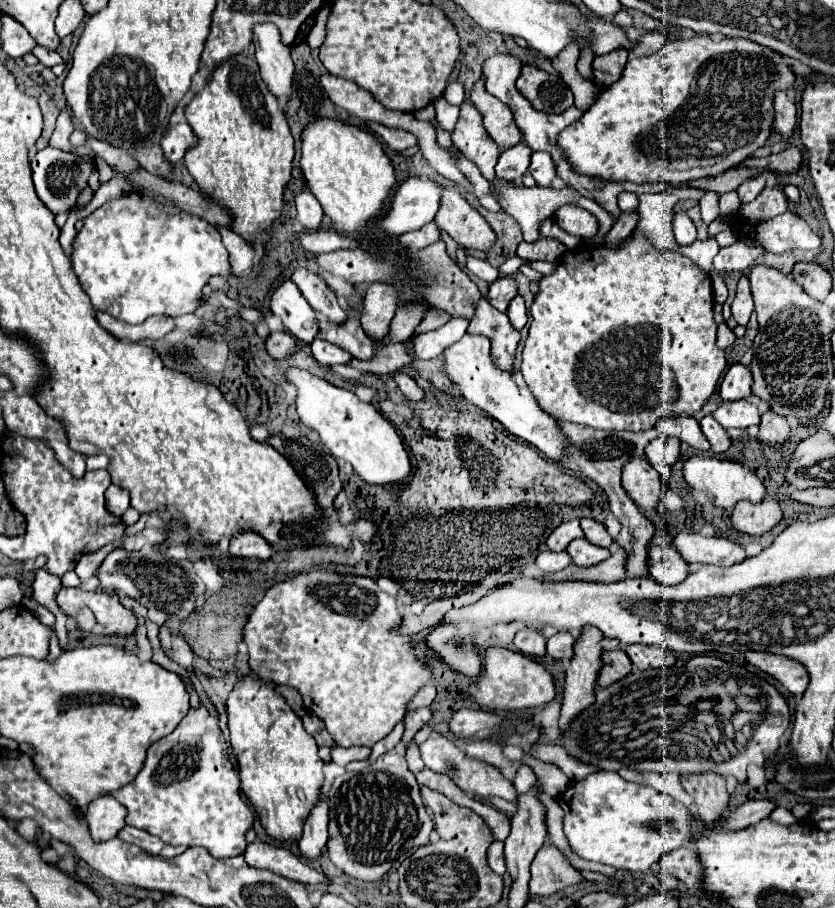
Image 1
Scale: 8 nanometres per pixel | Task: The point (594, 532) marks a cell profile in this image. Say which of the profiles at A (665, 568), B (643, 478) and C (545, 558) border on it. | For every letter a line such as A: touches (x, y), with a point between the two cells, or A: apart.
A: apart
B: apart
C: apart

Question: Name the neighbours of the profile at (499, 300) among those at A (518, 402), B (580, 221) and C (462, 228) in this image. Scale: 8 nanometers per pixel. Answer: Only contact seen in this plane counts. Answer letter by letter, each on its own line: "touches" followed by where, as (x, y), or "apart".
A: apart
B: apart
C: apart

